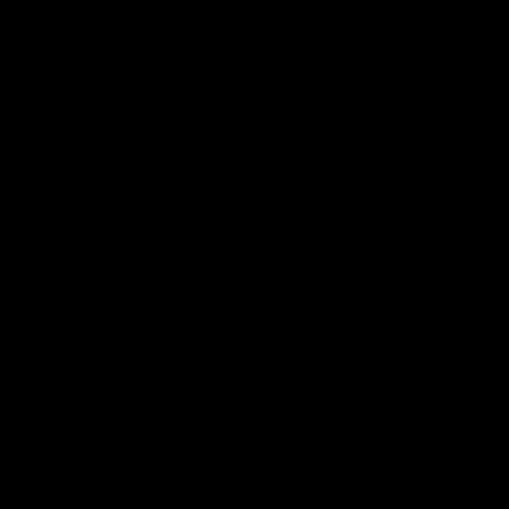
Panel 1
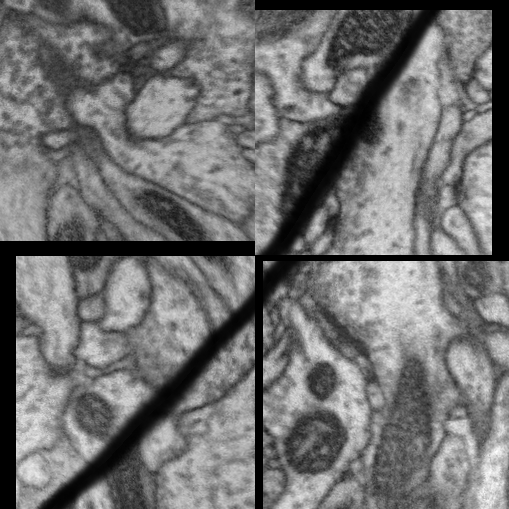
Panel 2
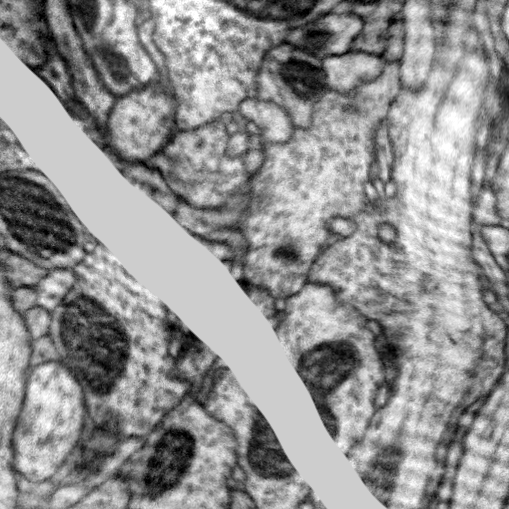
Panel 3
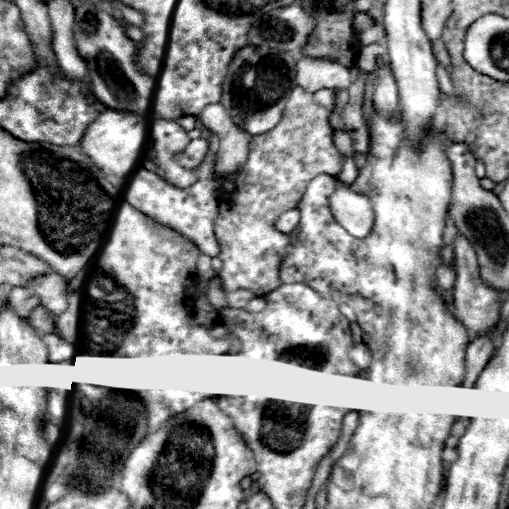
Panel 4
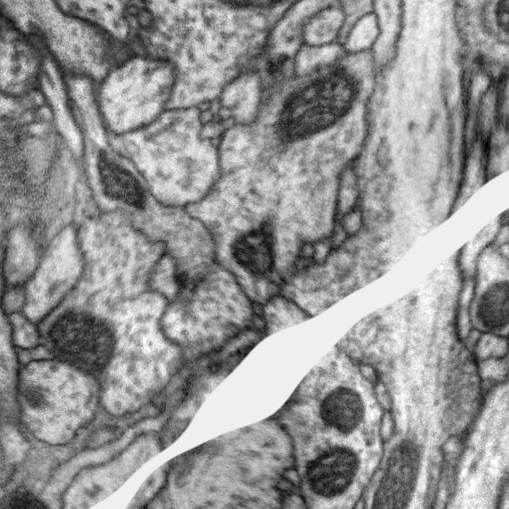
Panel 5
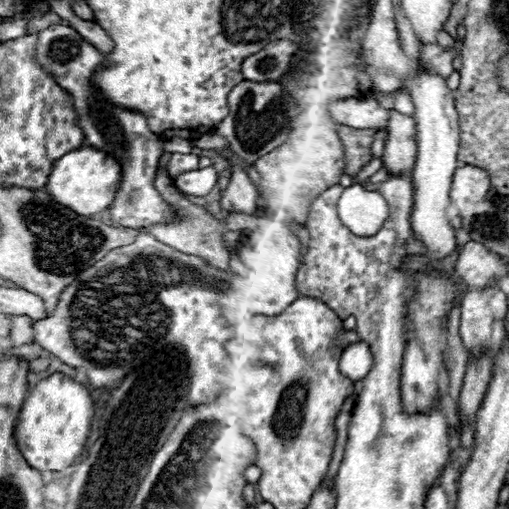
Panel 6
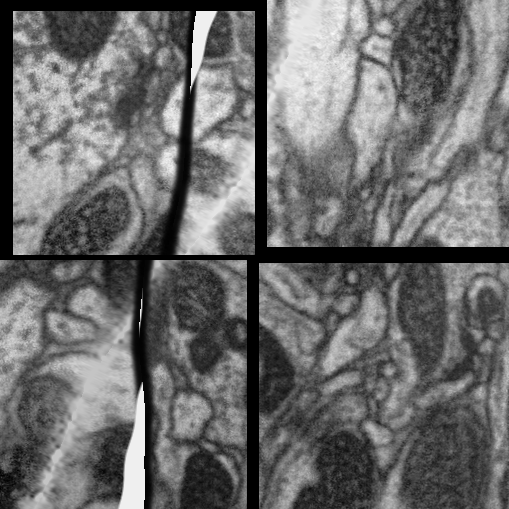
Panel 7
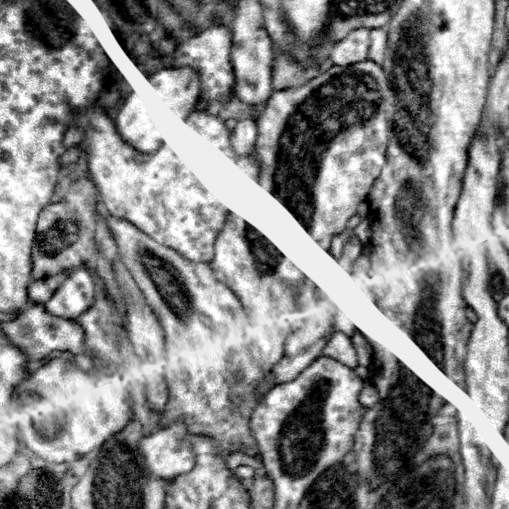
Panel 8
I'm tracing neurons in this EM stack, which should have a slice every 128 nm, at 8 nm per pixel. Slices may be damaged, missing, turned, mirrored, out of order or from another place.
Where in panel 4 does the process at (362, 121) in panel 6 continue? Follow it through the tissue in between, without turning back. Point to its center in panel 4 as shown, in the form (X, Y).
(312, 75)

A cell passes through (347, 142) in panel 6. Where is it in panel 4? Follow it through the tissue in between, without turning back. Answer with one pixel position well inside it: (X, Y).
(342, 141)

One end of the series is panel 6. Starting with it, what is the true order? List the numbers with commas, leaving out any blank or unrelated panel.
6, 4, 3, 5, 2, 8, 7

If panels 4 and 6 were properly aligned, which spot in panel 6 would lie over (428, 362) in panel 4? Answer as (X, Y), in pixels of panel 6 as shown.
(431, 358)

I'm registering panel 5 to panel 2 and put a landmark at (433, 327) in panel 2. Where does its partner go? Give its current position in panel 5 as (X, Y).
(439, 357)

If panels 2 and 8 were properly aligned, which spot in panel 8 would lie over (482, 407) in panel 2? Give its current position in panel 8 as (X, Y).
(489, 400)

